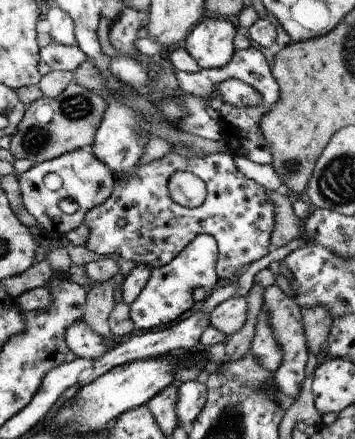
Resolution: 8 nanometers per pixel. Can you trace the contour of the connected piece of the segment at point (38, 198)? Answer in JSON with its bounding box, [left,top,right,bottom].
[16,146,116,241]

